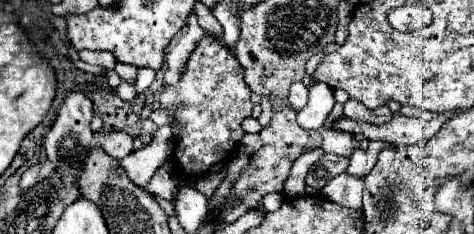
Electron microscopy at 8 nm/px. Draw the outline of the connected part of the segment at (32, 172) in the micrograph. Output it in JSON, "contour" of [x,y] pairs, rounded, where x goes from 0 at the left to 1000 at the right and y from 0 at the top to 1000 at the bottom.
{"contour":[[[82,701],[76,714],[63,718],[53,731],[42,769],[42,803],[55,808],[55,821],[65,808],[76,782],[76,765],[82,748],[89,701]]]}

